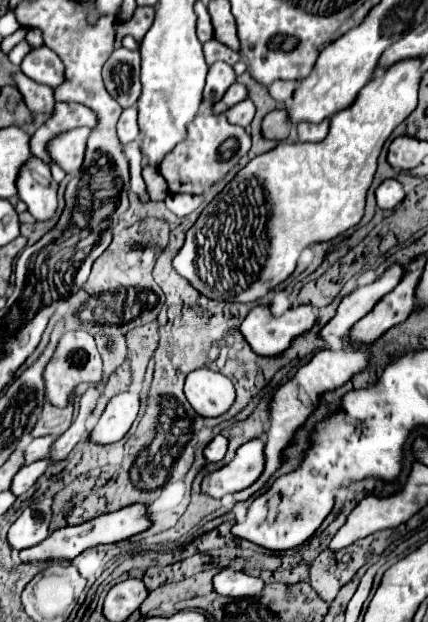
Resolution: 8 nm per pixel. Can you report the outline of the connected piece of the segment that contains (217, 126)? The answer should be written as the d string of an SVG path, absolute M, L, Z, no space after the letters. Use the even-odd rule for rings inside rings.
M200 114L188 124L186 138L170 150L158 166L158 172L168 182L170 194L204 194L218 184L230 170L236 168L240 158L250 150L250 134L244 128L228 124L224 114Z

